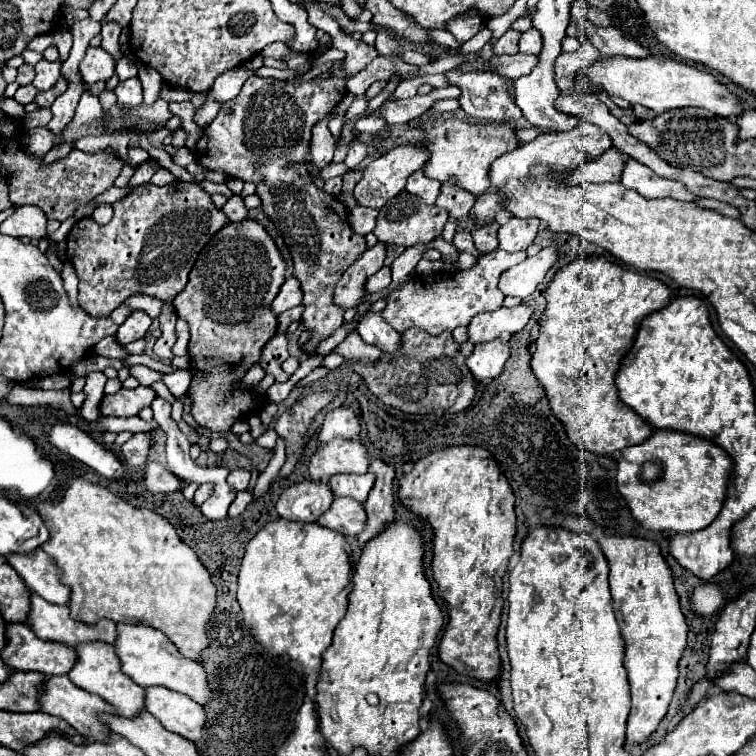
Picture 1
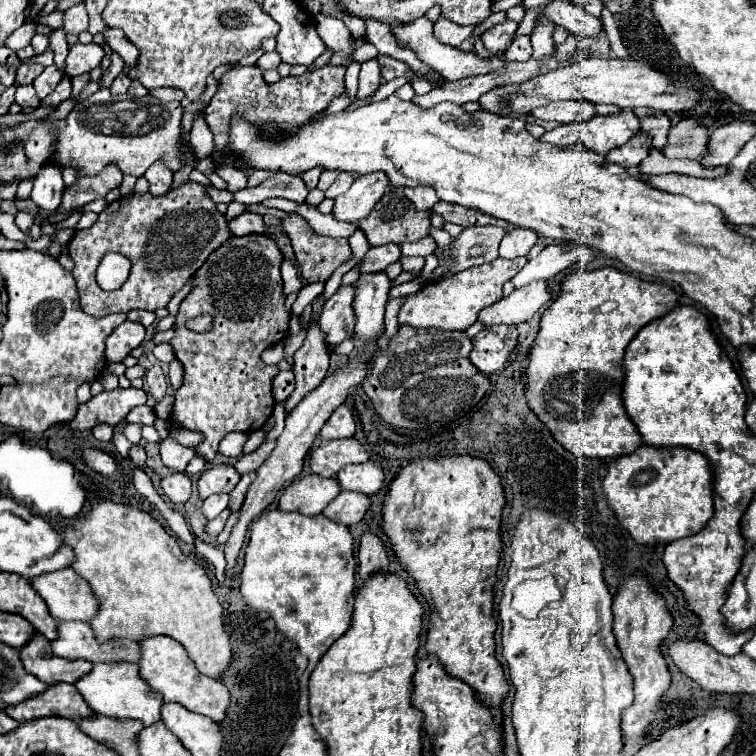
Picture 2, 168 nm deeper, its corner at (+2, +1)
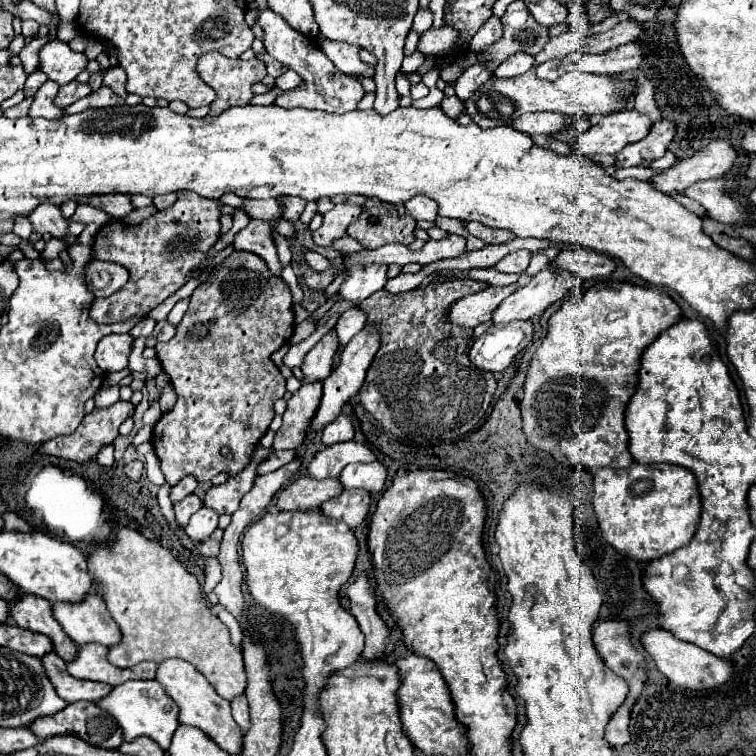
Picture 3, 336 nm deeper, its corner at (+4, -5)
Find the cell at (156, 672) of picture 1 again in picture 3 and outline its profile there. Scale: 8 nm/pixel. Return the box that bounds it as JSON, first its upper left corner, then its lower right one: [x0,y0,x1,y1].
[156,659,242,755]

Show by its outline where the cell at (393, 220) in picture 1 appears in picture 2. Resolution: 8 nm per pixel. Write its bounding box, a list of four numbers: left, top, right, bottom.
[358,189,432,247]

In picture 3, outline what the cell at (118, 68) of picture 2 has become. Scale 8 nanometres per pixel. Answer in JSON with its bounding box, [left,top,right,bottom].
[64,87,124,115]

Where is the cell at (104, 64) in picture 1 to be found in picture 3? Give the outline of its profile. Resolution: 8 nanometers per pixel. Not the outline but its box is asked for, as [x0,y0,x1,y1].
[40,39,86,85]

